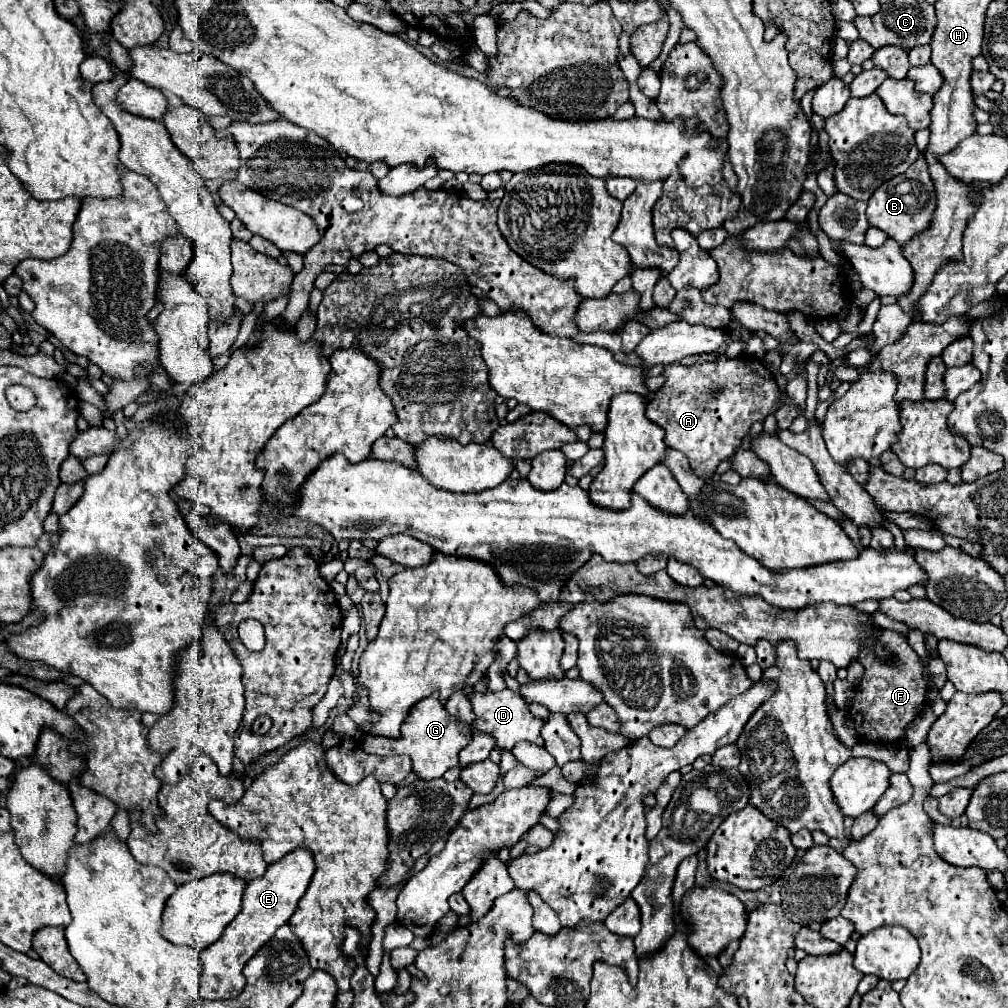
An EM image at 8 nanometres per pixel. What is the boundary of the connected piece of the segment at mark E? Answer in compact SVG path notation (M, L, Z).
M300 849L268 865L268 871L264 873L262 879L254 879L246 883L246 889L242 895L242 911L230 921L222 937L200 953L202 969L204 969L200 979L202 999L232 999L242 993L246 985L246 977L242 975L244 965L248 963L248 959L254 957L254 953L264 943L268 943L274 937L276 929L282 927L294 915L298 901L308 889L314 869L316 867L310 851Z

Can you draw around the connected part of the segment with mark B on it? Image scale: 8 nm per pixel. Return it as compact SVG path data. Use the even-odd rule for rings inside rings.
M920 155L904 173L900 183L884 185L874 191L874 195L868 199L868 223L880 231L884 231L888 237L896 239L900 245L908 243L912 237L924 233L930 227L932 213L936 209L936 191L934 183L928 173L928 163L924 155Z

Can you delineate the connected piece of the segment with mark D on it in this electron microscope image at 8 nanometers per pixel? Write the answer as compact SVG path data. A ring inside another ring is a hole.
M502 689L502 691L486 691L486 693L470 693L470 703L472 703L472 711L476 715L476 721L474 721L474 727L484 731L484 733L490 733L494 739L496 739L496 745L498 749L512 749L518 741L530 741L530 743L536 743L536 745L542 745L542 737L540 737L540 729L542 729L542 721L536 719L526 701L510 691L510 689Z

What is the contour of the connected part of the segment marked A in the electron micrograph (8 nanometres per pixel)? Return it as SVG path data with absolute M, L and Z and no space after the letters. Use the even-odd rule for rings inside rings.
M720 355L718 361L714 361L714 363L696 363L690 367L674 363L674 365L666 367L664 375L668 377L666 385L662 389L658 389L656 393L652 393L652 399L646 409L646 417L666 431L664 443L670 449L682 451L688 457L692 471L702 479L710 479L714 475L718 463L736 453L744 435L750 431L750 427L756 421L764 421L768 413L774 413L780 407L780 403L778 403L780 389L774 381L772 373L764 367L764 363L760 359L754 359L754 357L746 357L746 361L744 361L744 359L726 359L724 355ZM714 387L722 389L720 395L712 395L710 389L714 389Z

